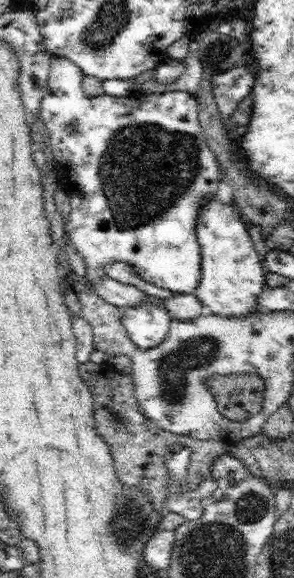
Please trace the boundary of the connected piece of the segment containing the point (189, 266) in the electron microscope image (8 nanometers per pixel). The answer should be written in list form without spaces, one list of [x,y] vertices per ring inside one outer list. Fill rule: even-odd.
[[[54,56],[51,60],[50,72],[48,75],[48,87],[46,94],[42,98],[40,105],[41,120],[44,122],[50,135],[50,147],[53,158],[57,163],[57,172],[61,178],[61,189],[64,189],[70,196],[71,210],[68,220],[64,224],[65,231],[68,233],[72,246],[77,250],[77,255],[82,256],[86,265],[86,278],[88,284],[92,284],[96,278],[106,277],[104,266],[114,264],[114,262],[126,262],[133,266],[134,273],[144,282],[149,282],[160,288],[166,288],[173,293],[193,293],[197,288],[201,278],[201,246],[199,245],[196,226],[198,226],[198,211],[201,204],[205,203],[218,188],[221,180],[220,166],[216,161],[216,155],[210,149],[206,137],[202,135],[198,113],[198,100],[196,96],[180,90],[166,90],[166,92],[156,94],[138,93],[130,97],[114,97],[108,94],[89,98],[84,94],[81,86],[85,74],[82,69],[74,64],[69,58]]]

